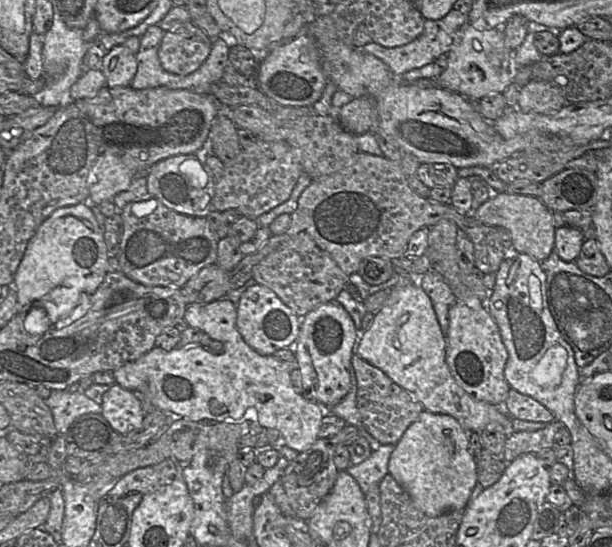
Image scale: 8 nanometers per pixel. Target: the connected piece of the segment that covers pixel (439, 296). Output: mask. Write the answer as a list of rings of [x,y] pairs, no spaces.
[[[433,269],[419,276],[419,285],[430,297],[442,332],[446,336],[449,326],[448,311],[456,302],[456,297],[444,277]]]

